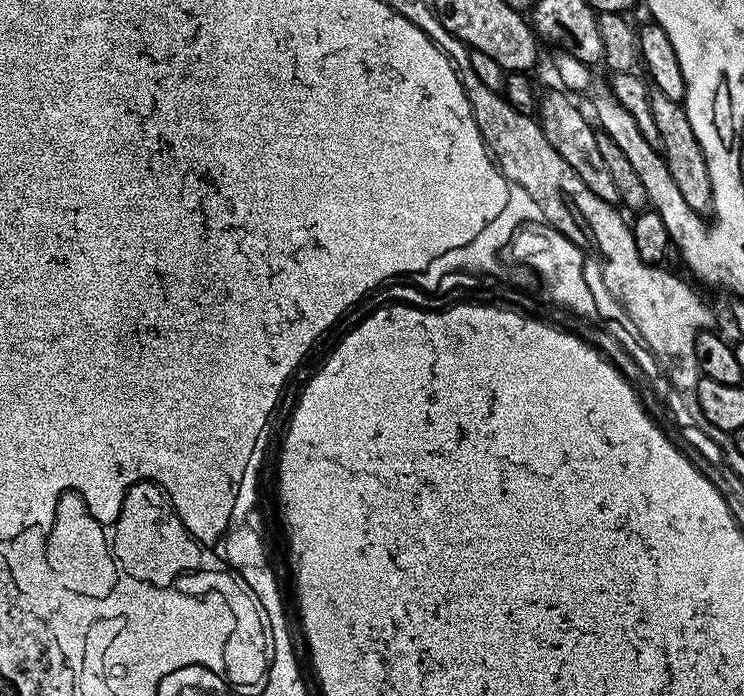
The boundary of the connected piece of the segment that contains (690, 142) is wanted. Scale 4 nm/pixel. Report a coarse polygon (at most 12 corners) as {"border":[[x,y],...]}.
{"border":[[648,97],[662,155],[690,210],[712,206],[706,154],[683,103]]}

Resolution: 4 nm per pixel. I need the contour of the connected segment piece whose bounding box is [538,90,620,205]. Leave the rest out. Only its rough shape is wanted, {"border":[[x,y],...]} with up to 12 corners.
{"border":[[567,91],[538,100],[546,142],[586,182],[619,205],[598,151],[597,129]]}

